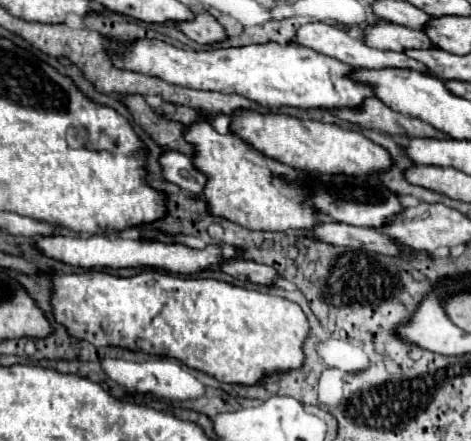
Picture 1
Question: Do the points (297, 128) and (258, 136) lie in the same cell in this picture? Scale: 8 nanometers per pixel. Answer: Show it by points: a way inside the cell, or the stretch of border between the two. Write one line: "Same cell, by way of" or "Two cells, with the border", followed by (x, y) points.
Same cell, by way of (283, 141)

